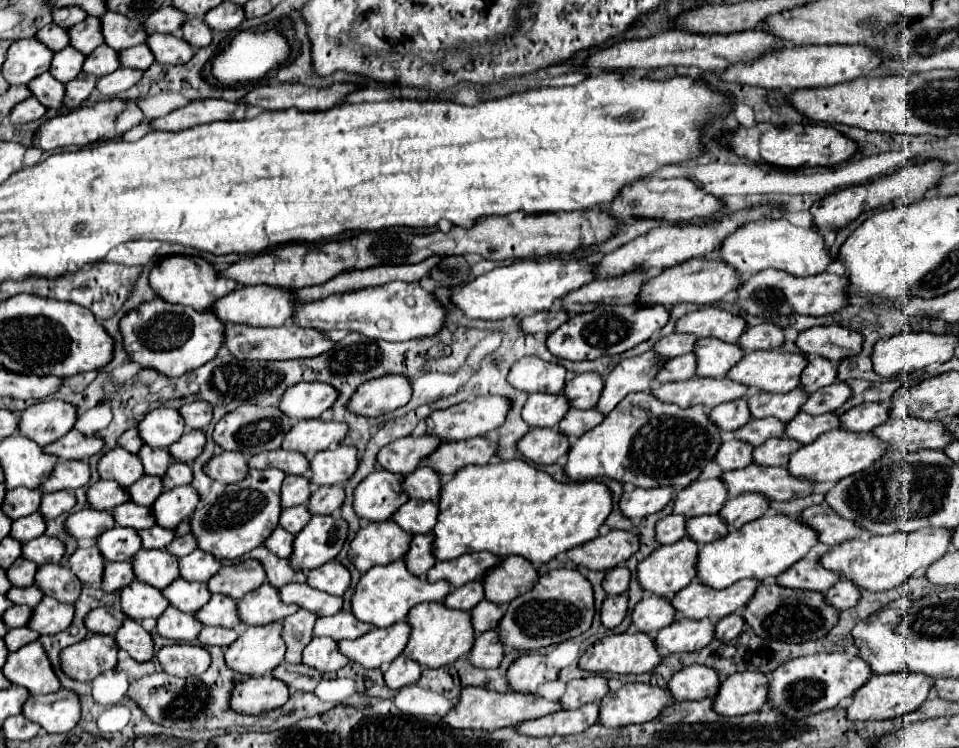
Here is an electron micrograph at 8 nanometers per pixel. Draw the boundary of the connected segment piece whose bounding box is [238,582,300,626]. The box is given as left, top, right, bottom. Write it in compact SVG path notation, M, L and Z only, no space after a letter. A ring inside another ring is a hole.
M264 582L260 588L248 592L238 602L240 620L248 626L262 626L262 624L270 624L274 620L284 620L286 616L290 616L298 610L300 610L300 606L296 606L296 604L284 604L280 600L278 588L268 582Z

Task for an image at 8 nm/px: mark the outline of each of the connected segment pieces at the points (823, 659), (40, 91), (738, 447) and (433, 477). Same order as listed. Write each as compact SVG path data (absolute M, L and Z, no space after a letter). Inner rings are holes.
M822 652L812 656L800 656L770 674L770 702L788 718L800 718L816 714L836 706L840 700L850 698L872 676L868 662L860 656L848 656L844 652Z
M44 72L40 76L36 76L30 84L32 94L46 106L52 110L60 110L64 106L64 98L66 98L66 88L64 84L60 84L56 78L52 78L52 74Z
M736 438L724 440L720 446L720 454L716 454L714 462L724 472L740 470L740 468L752 464L752 450L754 450L754 446L750 442L740 442Z
M418 466L412 474L408 474L402 482L402 490L404 494L408 494L408 498L418 498L418 500L438 500L440 498L440 476L430 470L428 466Z

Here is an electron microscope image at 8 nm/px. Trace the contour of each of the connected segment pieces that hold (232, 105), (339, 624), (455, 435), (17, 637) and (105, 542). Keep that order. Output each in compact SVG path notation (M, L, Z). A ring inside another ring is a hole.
M206 98L206 100L194 100L188 102L182 108L176 108L174 112L156 118L150 122L152 128L156 130L186 130L198 124L208 124L216 120L242 120L246 118L248 104L244 102L228 102L228 100L218 100L218 98Z
M340 612L340 614L330 616L330 618L318 618L316 626L314 626L314 636L330 636L334 640L344 640L344 638L354 640L354 638L364 636L372 628L374 628L372 624L360 622L352 612ZM348 628L356 628L356 630L348 632Z
M480 396L468 402L460 402L456 406L450 406L446 410L436 410L428 418L428 434L436 434L442 440L466 440L470 436L484 436L490 430L496 430L504 424L504 418L508 416L512 406L512 400L502 396Z
M24 626L24 628L12 628L4 636L4 642L6 642L10 652L20 650L22 646L26 646L28 642L34 642L34 640L38 640L38 634L36 634L36 630L30 630L28 626Z
M114 526L112 530L104 532L98 538L98 548L104 552L104 558L110 562L120 560L132 560L132 554L136 554L142 548L142 540L136 530Z

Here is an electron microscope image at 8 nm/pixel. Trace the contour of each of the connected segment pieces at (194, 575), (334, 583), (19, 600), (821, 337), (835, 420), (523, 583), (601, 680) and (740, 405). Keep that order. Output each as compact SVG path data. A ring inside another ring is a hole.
M194 550L192 554L180 558L180 576L192 582L208 582L222 568L220 560L214 554L204 550Z
M332 560L316 570L310 570L306 582L316 590L322 590L334 596L342 596L350 588L352 576L344 564Z
M26 586L26 588L12 588L8 590L6 594L14 604L26 604L26 606L32 606L36 608L40 604L40 600L44 598L44 594L38 590L38 586Z
M838 324L832 326L814 326L804 330L796 344L804 354L824 356L828 360L844 360L858 356L862 350L862 334Z
M800 412L786 426L788 426L788 430L786 430L788 438L798 440L802 444L810 444L820 434L830 432L830 430L838 430L840 428L840 416L834 412L832 414L818 414L818 416Z
M502 558L500 566L492 568L484 578L484 592L490 602L510 604L514 598L530 590L538 582L538 570L526 558Z
M590 674L580 680L572 680L566 686L562 700L564 708L580 708L588 702L598 702L608 694L608 680L600 674Z
M738 398L738 400L732 400L732 402L712 408L710 418L712 418L712 422L716 422L716 426L720 426L720 430L734 432L740 426L746 426L752 420L752 414L748 410L746 400Z

